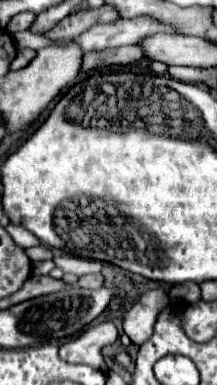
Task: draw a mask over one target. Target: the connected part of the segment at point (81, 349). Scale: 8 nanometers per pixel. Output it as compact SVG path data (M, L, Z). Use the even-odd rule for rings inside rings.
M101 322L91 326L75 340L65 342L59 348L59 358L69 364L89 364L93 368L107 368L101 356L101 348L105 344L113 344L119 332L113 322Z

